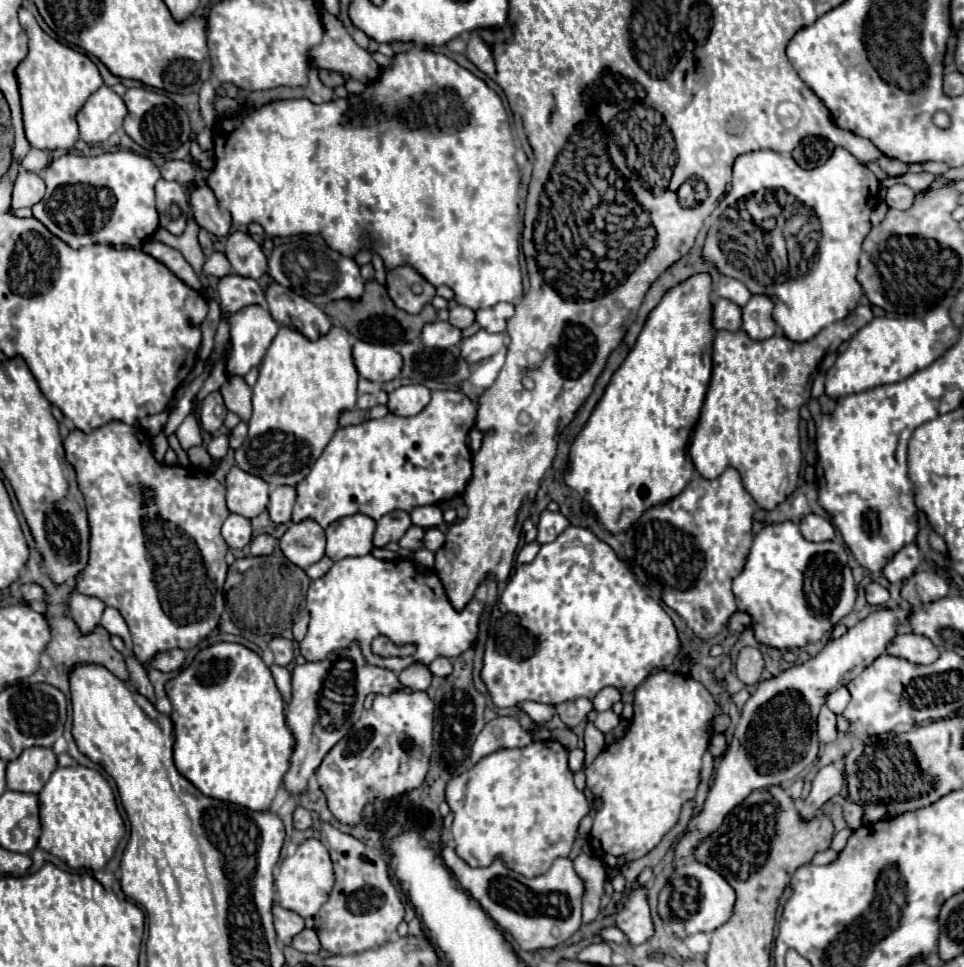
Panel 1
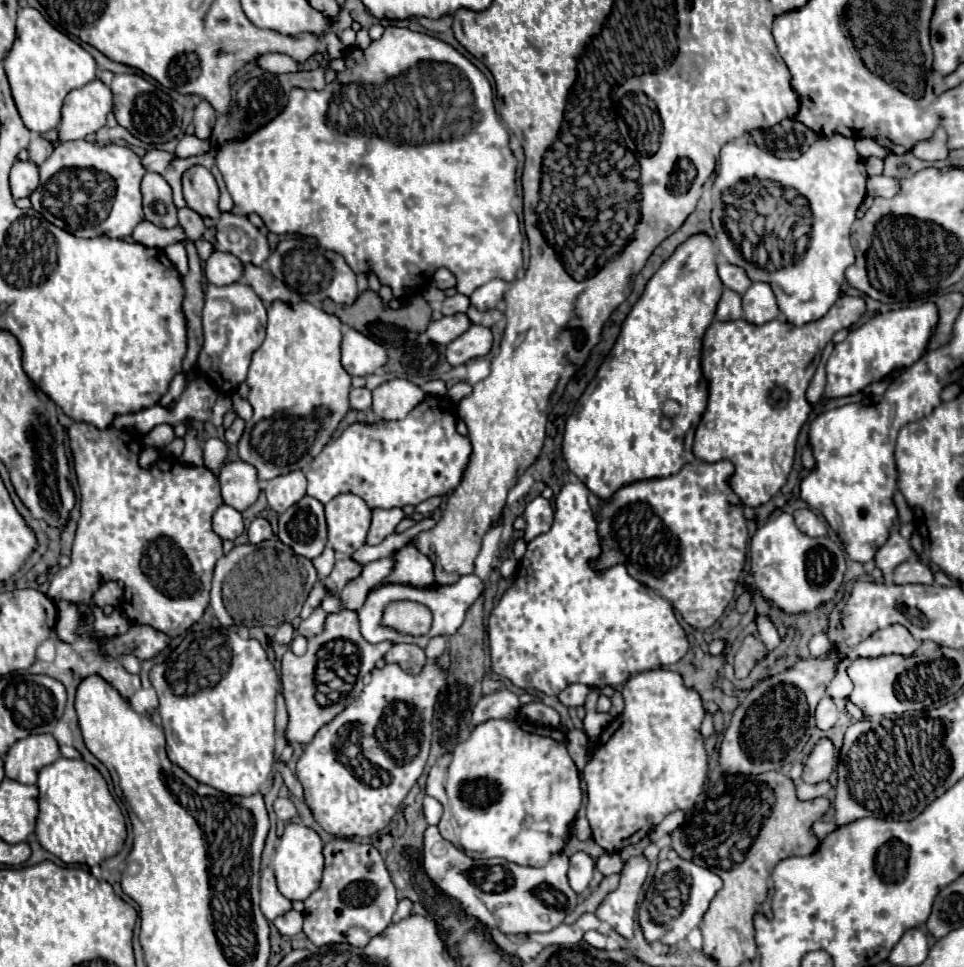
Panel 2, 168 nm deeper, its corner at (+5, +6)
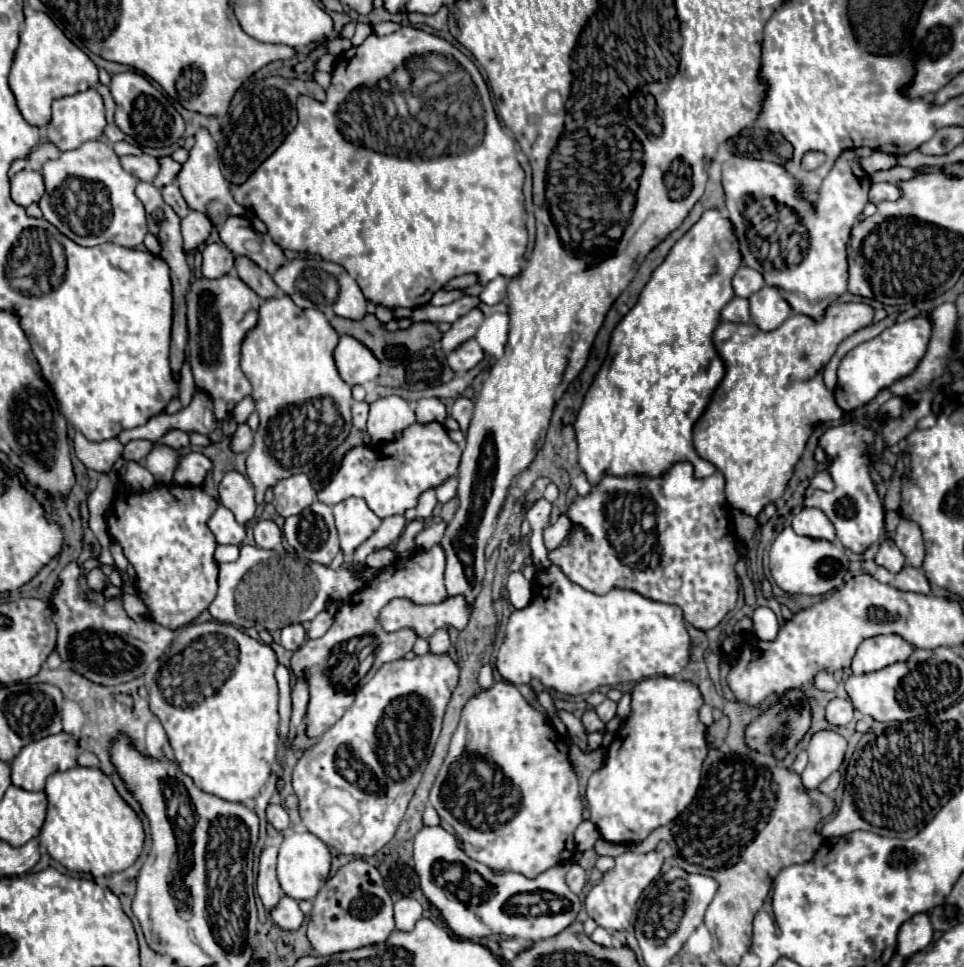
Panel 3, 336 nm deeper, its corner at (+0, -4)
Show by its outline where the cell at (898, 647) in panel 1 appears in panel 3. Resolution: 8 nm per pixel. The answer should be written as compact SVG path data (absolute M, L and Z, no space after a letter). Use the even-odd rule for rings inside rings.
M897 634L889 636L873 636L861 642L857 648L857 656L853 658L851 670L853 674L865 674L881 670L895 662L905 662L913 652L913 646L905 642Z

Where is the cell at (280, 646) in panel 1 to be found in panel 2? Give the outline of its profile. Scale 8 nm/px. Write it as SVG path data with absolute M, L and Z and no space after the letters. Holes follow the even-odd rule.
M282 624L282 626L278 628L276 636L274 636L274 642L288 646L288 644L292 642L292 638L294 638L294 628L292 628L292 624Z

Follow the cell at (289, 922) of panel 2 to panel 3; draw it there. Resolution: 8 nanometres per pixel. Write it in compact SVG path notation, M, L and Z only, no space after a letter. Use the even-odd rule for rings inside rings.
M283 894L279 904L271 910L271 918L285 930L297 930L303 922L303 912L299 910L297 900Z

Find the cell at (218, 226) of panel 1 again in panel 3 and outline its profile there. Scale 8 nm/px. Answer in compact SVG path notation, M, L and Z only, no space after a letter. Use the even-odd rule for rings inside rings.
M201 128L195 134L195 146L189 150L189 158L181 164L181 170L177 174L177 186L187 202L189 208L207 214L207 218L215 224L221 226L231 214L239 216L239 214L247 214L247 208L237 204L227 182L223 180L223 174L219 170L219 152L217 152L217 142L213 140L213 136Z

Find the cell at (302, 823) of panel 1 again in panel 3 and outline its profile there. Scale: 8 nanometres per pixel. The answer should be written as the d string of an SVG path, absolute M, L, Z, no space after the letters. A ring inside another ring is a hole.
M269 804L267 806L267 822L277 828L277 830L285 830L289 826L289 816L283 810L283 806L279 804Z

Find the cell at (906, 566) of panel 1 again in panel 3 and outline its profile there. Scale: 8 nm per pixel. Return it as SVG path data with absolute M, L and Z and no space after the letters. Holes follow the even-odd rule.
M885 538L879 544L879 550L875 554L875 562L879 566L885 566L889 572L899 572L905 566L905 556L901 554L901 550L897 548L897 544L891 538Z

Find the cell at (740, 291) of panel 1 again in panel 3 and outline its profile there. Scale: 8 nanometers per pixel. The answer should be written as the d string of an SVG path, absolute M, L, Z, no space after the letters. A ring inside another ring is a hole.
M741 266L733 276L735 294L741 296L741 298L749 298L751 294L759 292L763 286L765 286L763 274L753 270L753 268L749 268L749 266Z

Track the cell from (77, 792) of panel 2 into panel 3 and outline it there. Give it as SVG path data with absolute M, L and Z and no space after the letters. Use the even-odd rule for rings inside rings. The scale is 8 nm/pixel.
M75 766L65 772L55 772L47 778L45 794L49 798L47 818L39 834L39 844L47 848L49 856L63 864L71 872L85 872L97 876L107 876L115 872L127 870L143 852L145 830L139 814L119 796L113 782L99 768L83 768Z

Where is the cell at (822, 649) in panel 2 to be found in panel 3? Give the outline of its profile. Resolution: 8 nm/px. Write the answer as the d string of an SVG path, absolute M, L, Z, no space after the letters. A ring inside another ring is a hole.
M819 672L819 674L815 676L815 686L817 686L819 690L823 690L823 692L833 692L833 690L837 688L837 682L835 682L835 678L833 678L831 674Z

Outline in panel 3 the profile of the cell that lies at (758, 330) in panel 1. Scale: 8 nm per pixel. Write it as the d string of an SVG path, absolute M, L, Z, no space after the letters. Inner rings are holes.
M763 286L749 298L749 304L751 304L751 322L767 332L781 326L793 312L789 302L781 298L779 290L773 286Z

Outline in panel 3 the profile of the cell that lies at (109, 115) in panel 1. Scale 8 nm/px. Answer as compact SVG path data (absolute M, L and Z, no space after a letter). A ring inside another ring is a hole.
M89 88L89 90L77 92L73 96L55 98L53 112L51 112L51 122L45 126L45 132L47 132L49 142L55 144L61 152L65 152L65 150L79 148L83 142L97 140L103 134L103 128L105 128L103 98L95 88Z

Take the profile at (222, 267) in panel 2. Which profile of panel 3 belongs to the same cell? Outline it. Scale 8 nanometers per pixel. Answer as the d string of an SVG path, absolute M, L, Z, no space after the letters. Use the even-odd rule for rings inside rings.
M223 242L207 244L201 254L203 254L201 272L205 278L219 278L233 270L235 256L231 254L231 250L227 250L227 246Z

